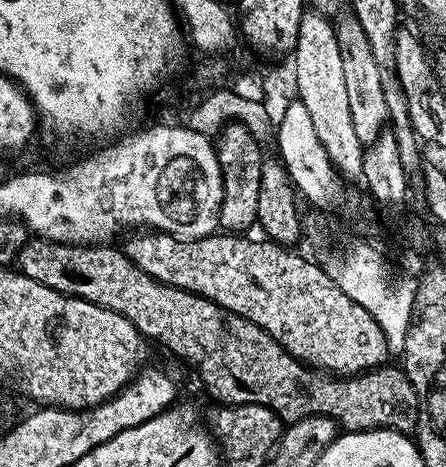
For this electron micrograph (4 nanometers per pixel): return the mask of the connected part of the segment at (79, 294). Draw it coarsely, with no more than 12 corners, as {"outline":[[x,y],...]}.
{"outline":[[32,237],[19,273],[199,366],[219,404],[414,435],[398,365],[328,376],[111,244]]}

